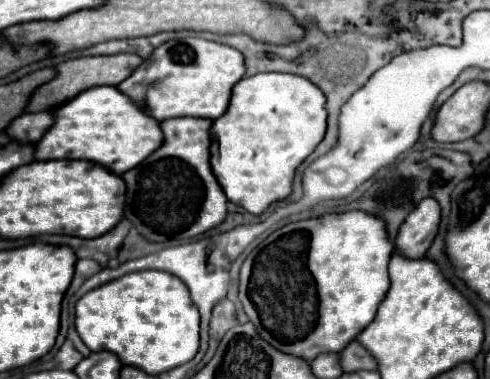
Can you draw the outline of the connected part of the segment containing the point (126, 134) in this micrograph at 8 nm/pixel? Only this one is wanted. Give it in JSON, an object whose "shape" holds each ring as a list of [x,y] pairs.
{"shape":[[[115,86],[89,88],[51,112],[55,122],[35,144],[35,160],[87,160],[123,174],[145,160],[163,142],[159,122],[143,114]]]}

